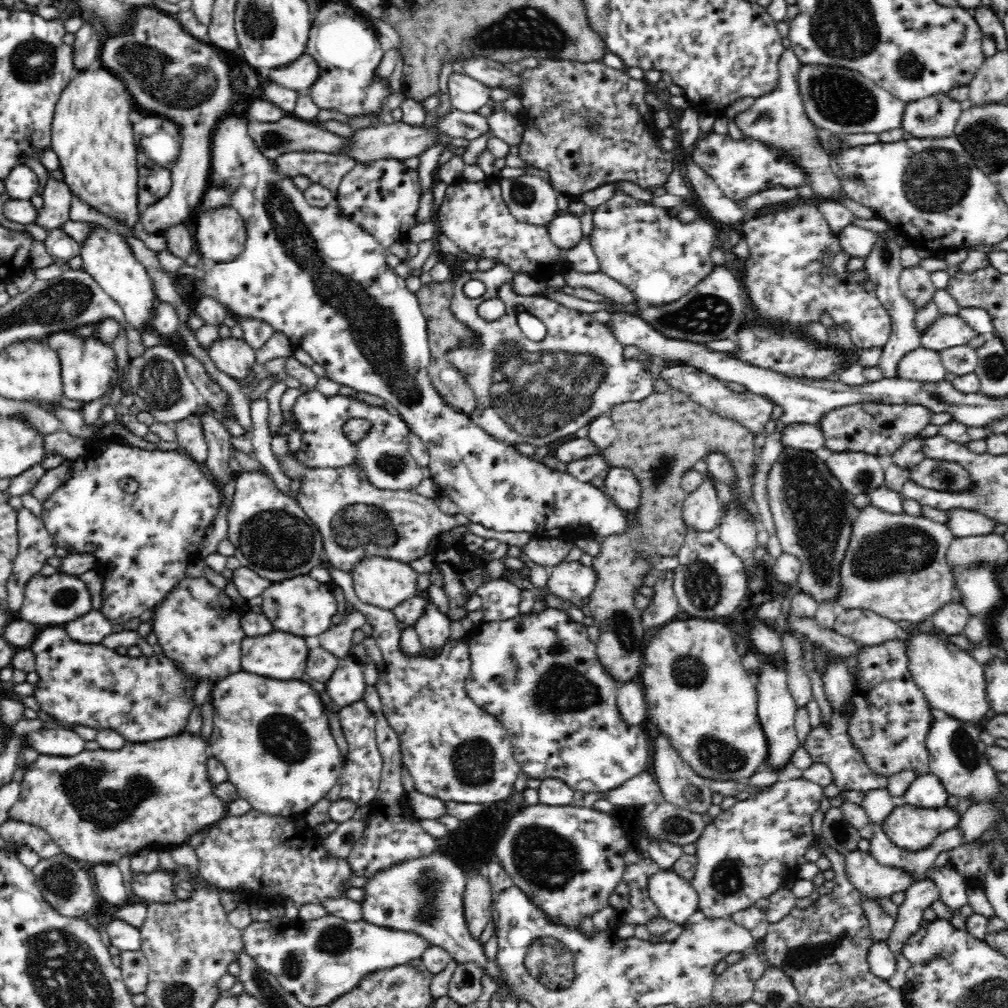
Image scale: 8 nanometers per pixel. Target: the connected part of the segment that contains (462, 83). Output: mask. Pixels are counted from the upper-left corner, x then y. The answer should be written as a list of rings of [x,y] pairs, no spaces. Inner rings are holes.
[[[452,72],[448,78],[448,94],[454,109],[477,112],[492,101],[491,88],[468,74]]]

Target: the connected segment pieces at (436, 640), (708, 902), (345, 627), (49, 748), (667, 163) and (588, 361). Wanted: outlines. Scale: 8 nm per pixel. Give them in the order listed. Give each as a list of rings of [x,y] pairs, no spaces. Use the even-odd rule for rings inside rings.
[[[430,599],[426,608],[426,613],[421,615],[414,629],[419,635],[422,647],[438,653],[451,639],[452,621],[448,616],[441,614]]]
[[[803,777],[798,779],[782,779],[772,786],[762,787],[745,800],[736,801],[731,808],[723,810],[719,815],[712,818],[711,822],[704,827],[702,836],[695,842],[697,863],[695,875],[691,880],[691,885],[695,888],[699,897],[698,911],[702,911],[705,918],[730,918],[735,912],[755,906],[756,902],[761,898],[768,898],[774,894],[786,880],[796,880],[798,878],[796,871],[799,865],[796,863],[796,858],[798,856],[806,856],[808,848],[813,846],[814,832],[812,831],[812,816],[820,808],[823,789],[819,784],[806,780]]]
[[[353,611],[344,616],[340,624],[333,625],[326,633],[318,635],[320,645],[339,659],[344,659],[349,656],[356,628],[364,627],[366,622],[362,613]]]
[[[56,726],[55,728],[42,727],[37,731],[29,732],[24,741],[30,742],[30,747],[40,754],[47,756],[76,756],[85,750],[85,740],[76,730]]]
[[[546,59],[540,61],[540,64],[536,68],[521,69],[521,67],[518,67],[518,69],[518,73],[522,75],[520,96],[522,108],[524,110],[524,112],[519,114],[518,118],[520,118],[525,128],[522,143],[518,146],[520,149],[518,156],[520,156],[520,159],[522,159],[524,163],[548,172],[550,175],[550,184],[558,193],[567,194],[569,197],[574,198],[585,194],[589,190],[599,188],[600,186],[621,181],[632,182],[642,189],[650,190],[654,186],[663,186],[669,180],[679,156],[675,151],[662,152],[658,147],[658,139],[655,136],[657,129],[652,119],[654,110],[644,101],[644,95],[646,92],[651,92],[651,87],[644,79],[637,80],[631,78],[624,71],[607,66],[602,61],[578,62],[572,60]]]
[[[496,264],[486,272],[465,273],[454,282],[451,311],[456,320],[465,324],[477,338],[479,345],[462,345],[445,352],[445,360],[454,369],[463,374],[469,388],[476,397],[474,422],[486,434],[501,440],[506,444],[532,444],[532,446],[547,446],[551,449],[558,443],[568,441],[582,426],[590,424],[596,418],[609,415],[616,405],[639,401],[652,394],[653,379],[650,371],[642,366],[640,360],[624,358],[624,345],[620,344],[607,324],[592,319],[590,313],[576,312],[550,297],[541,294],[520,295],[514,291],[515,273],[503,264]],[[470,280],[480,280],[486,291],[475,299],[463,298],[462,288]],[[500,298],[505,304],[505,313],[495,321],[487,321],[477,311],[483,300]],[[527,312],[539,318],[547,328],[546,338],[540,342],[530,340],[518,326],[517,316]]]

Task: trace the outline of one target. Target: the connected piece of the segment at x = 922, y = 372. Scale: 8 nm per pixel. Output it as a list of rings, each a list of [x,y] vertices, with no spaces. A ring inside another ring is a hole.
[[[921,346],[900,358],[897,371],[898,377],[918,382],[940,382],[947,372],[938,351]]]

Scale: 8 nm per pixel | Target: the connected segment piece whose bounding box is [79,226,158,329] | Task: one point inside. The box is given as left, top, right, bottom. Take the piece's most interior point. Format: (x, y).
(106, 256)

